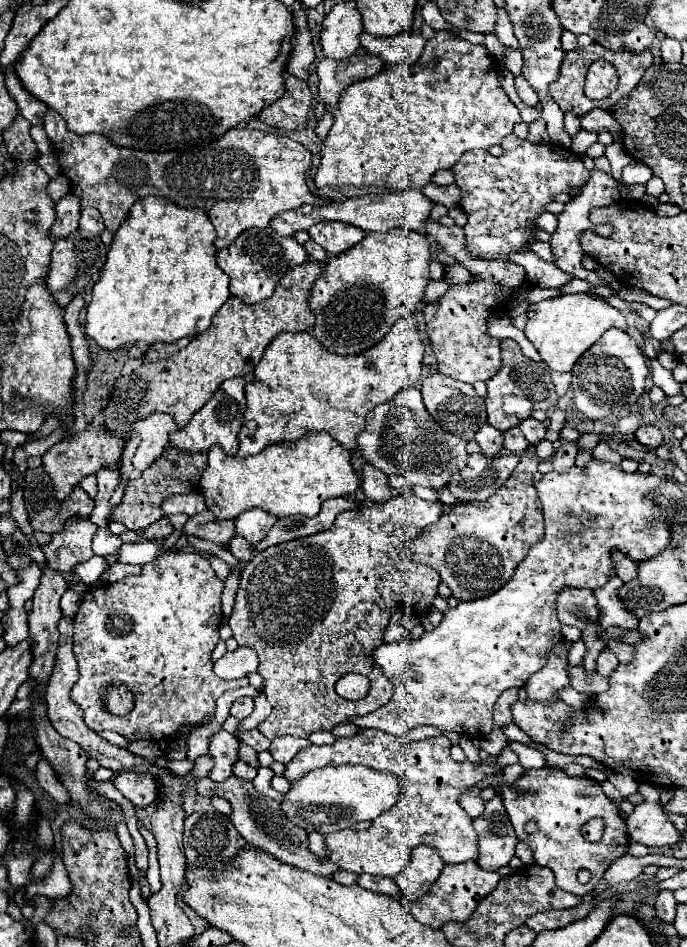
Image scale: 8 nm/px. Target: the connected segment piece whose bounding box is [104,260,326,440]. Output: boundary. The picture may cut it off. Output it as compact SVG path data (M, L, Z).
M306 260L298 268L292 268L280 282L274 294L258 304L246 304L244 300L230 296L226 304L214 314L206 332L194 336L186 348L164 360L164 366L144 362L130 378L122 378L116 394L106 406L104 426L126 440L130 424L148 416L150 412L168 412L178 426L184 426L218 390L218 386L234 376L250 374L260 362L268 342L280 332L302 332L314 326L314 314L310 312L312 286L324 272L326 262Z

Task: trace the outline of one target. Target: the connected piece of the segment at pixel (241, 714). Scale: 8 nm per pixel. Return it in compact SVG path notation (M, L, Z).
M238 698L238 700L232 704L230 714L236 716L238 720L242 720L242 718L246 718L248 714L252 714L252 710L254 710L254 700L252 700L252 698Z

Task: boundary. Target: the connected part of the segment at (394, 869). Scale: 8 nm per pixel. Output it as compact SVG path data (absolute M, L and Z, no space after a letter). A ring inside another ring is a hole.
M358 730L354 736L336 738L334 744L328 744L328 746L314 746L312 744L310 748L304 748L302 752L298 752L298 756L294 756L294 760L290 764L286 764L284 776L288 780L298 780L302 774L306 774L314 768L338 766L338 764L362 764L362 766L368 766L368 768L374 768L374 770L380 770L380 772L390 772L396 778L400 778L402 794L400 794L398 802L390 810L386 810L378 818L374 818L374 822L368 830L354 832L354 830L348 828L348 830L341 830L326 836L326 842L328 842L328 848L330 848L330 860L334 864L338 864L342 870L348 870L348 872L354 872L354 874L368 872L368 874L374 874L374 876L394 878L406 866L410 852L420 844L434 846L440 854L440 858L446 864L460 864L460 862L468 862L468 860L478 858L476 832L472 828L472 820L468 818L468 814L458 804L458 798L464 792L468 792L470 788L474 788L488 774L494 774L494 758L488 758L486 762L480 764L480 768L476 768L470 762L454 762L450 758L450 746L452 744L446 736L424 738L420 742L414 742L408 736L392 736L392 734L386 734L382 730Z

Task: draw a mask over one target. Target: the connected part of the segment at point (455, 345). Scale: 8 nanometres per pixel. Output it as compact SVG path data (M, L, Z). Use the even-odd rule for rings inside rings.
M426 220L424 232L430 234L448 256L454 256L462 262L474 276L468 286L452 286L438 302L428 304L424 308L426 330L432 342L434 356L438 360L438 370L444 376L450 376L458 382L474 384L476 380L490 380L500 368L500 340L490 338L486 334L486 320L494 314L494 310L504 310L512 302L512 294L518 284L526 282L526 272L522 266L504 260L484 260L472 258L466 252L464 232L460 226L444 226L438 220Z

